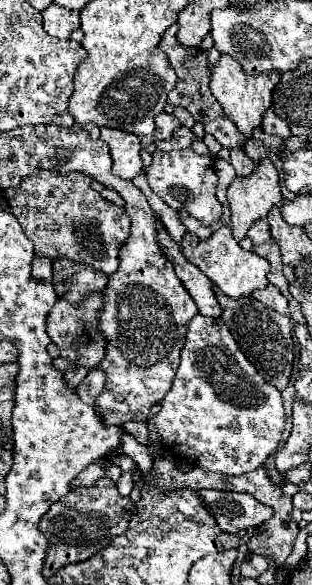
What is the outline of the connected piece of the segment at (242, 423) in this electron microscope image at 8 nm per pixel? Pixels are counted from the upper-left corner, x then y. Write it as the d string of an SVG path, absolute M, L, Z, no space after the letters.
M196 314L188 324L172 390L154 424L164 450L192 458L206 470L238 476L260 468L276 450L284 432L282 396L246 360L222 320Z

